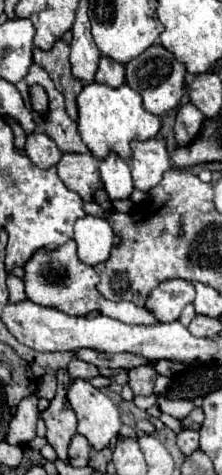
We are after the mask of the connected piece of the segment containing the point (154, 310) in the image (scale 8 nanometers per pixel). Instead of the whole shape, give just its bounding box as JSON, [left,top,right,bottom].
[144,280,194,322]

